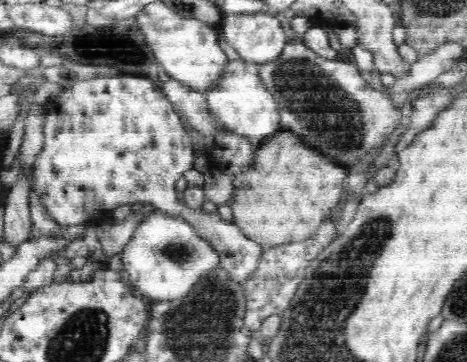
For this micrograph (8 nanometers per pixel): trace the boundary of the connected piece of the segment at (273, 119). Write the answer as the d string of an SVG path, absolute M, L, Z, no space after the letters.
M230 61L226 77L222 79L221 86L206 93L210 106L218 114L218 118L230 130L250 138L269 138L280 125L278 121L278 106L273 95L262 83L256 63L252 61Z

